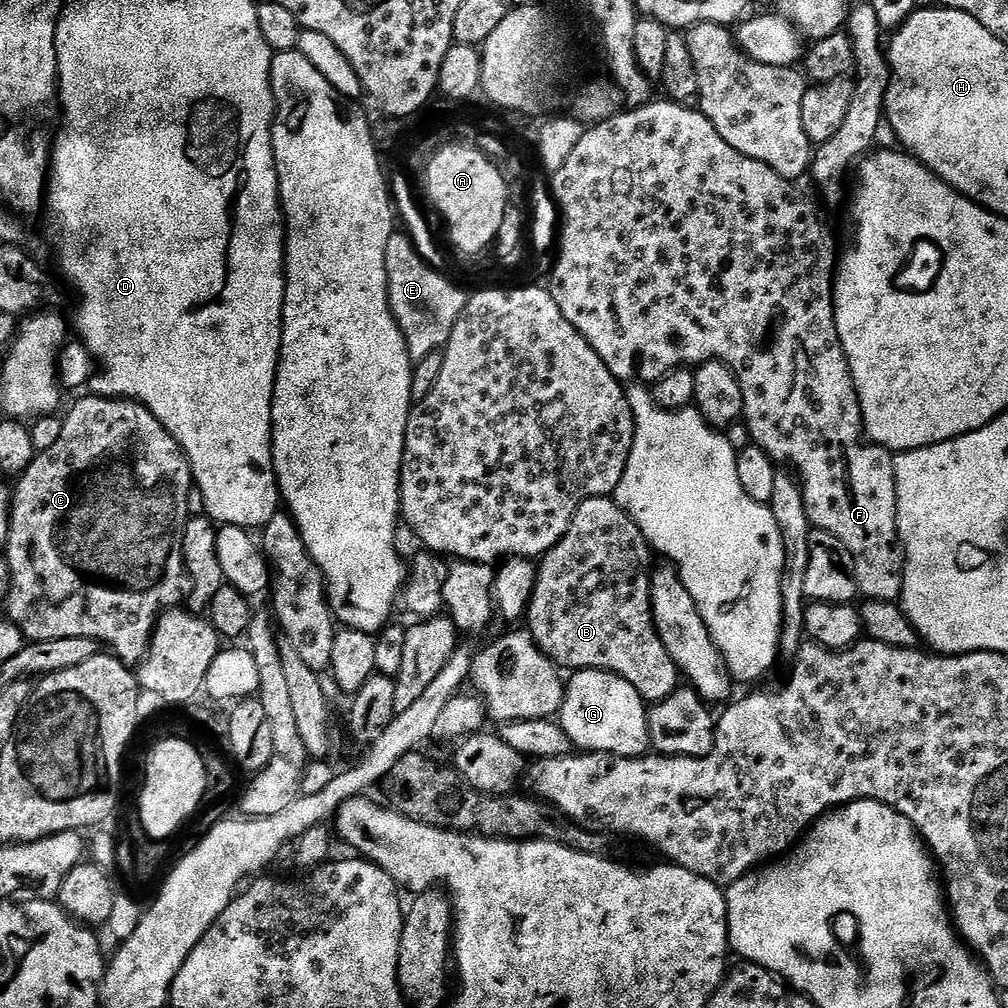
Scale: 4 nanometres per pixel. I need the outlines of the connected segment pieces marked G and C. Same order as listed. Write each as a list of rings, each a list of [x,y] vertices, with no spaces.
[[[596,668],[576,670],[567,677],[564,701],[558,713],[560,729],[568,736],[568,741],[584,752],[609,752],[612,756],[635,758],[649,751],[648,708],[645,700],[626,682],[626,678],[614,672],[600,672]]]
[[[84,394],[80,401],[63,417],[61,438],[45,452],[39,453],[34,462],[15,481],[16,488],[11,489],[12,513],[8,543],[3,545],[2,556],[8,562],[8,575],[12,578],[12,589],[6,605],[7,619],[20,628],[25,641],[41,644],[54,638],[90,638],[104,644],[123,664],[138,666],[148,654],[152,645],[152,631],[156,621],[170,608],[181,603],[186,588],[184,555],[182,554],[182,534],[188,523],[188,495],[194,491],[192,467],[186,454],[180,449],[180,443],[171,436],[154,418],[154,414],[138,400],[114,400],[110,396]]]

